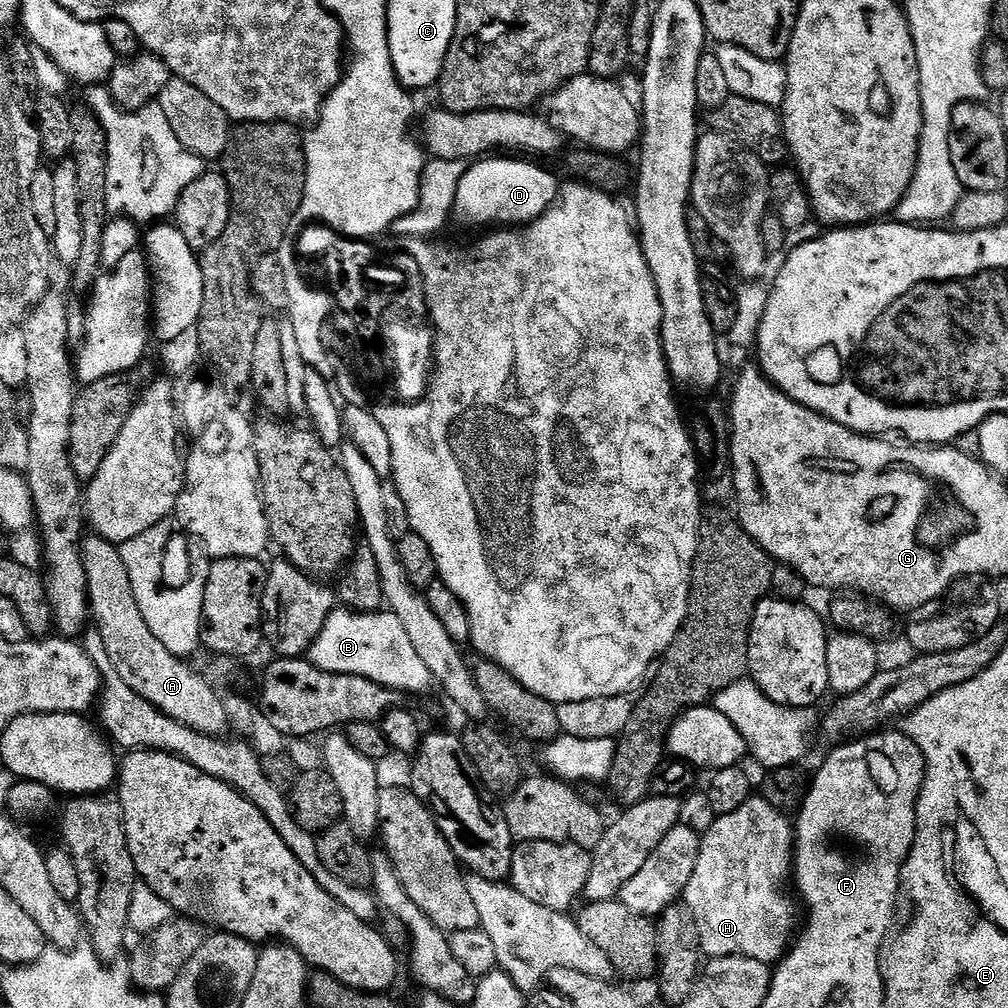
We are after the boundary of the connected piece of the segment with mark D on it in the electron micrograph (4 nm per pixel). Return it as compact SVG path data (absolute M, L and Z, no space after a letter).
M484 158L473 163L462 178L462 186L458 186L455 219L464 224L523 226L539 218L556 201L558 183L546 169L524 160L527 159Z

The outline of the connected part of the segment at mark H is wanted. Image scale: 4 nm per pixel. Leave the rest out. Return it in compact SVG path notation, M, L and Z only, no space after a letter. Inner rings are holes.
M750 798L734 814L717 816L710 830L703 833L697 865L684 890L682 903L694 918L700 951L705 957L745 956L772 966L783 960L793 947L798 932L797 901L788 897L790 884L782 884L790 882L794 856L794 824L788 819L785 813L770 806L770 802ZM776 868L788 872L774 878L772 870ZM768 872L772 884L764 886ZM762 888L772 888L772 894L766 894Z

